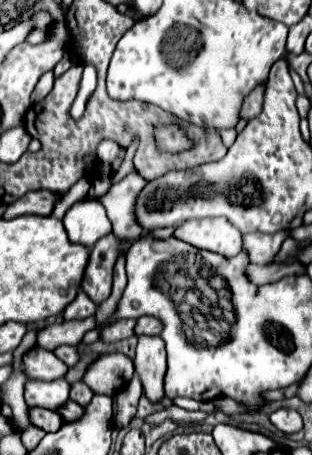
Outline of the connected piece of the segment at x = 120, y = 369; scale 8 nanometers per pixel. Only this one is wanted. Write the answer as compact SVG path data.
M100 355L92 367L88 367L82 379L94 393L114 397L120 387L124 387L134 375L134 365L130 357L124 355Z

